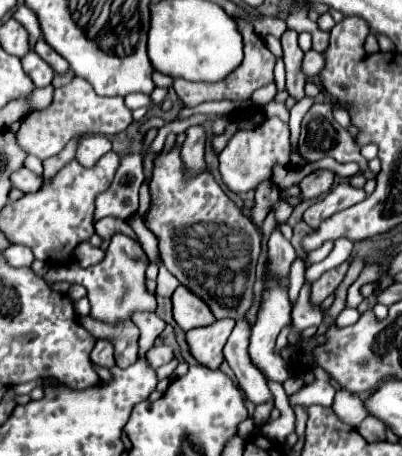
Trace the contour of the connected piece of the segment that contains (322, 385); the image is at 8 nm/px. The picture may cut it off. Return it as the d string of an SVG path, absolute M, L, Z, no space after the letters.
M316 364L312 366L312 372L314 372L314 382L308 384L306 388L302 388L300 392L296 392L290 398L290 404L304 404L304 406L322 404L322 406L332 406L334 394L336 394L334 386L330 384L332 376L319 366L316 366Z

